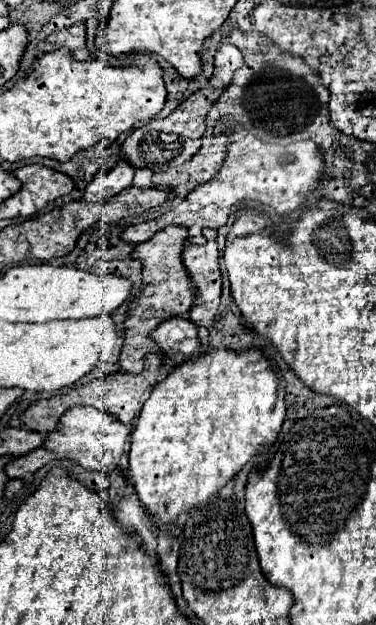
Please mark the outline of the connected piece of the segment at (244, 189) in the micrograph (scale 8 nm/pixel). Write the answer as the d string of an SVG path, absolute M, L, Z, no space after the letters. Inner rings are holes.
M235 126L231 134L227 134L227 140L229 140L227 156L221 164L221 170L217 170L209 182L199 184L195 190L191 190L187 198L167 214L125 228L121 238L129 244L141 244L149 240L157 230L175 224L175 226L187 226L191 244L203 244L205 238L201 230L225 226L229 210L237 204L245 204L247 200L271 206L277 210L277 214L289 214L305 206L307 196L317 188L317 178L323 172L323 154L317 150L313 142L303 140L279 146L271 142L261 142L257 136L245 132L241 126Z

